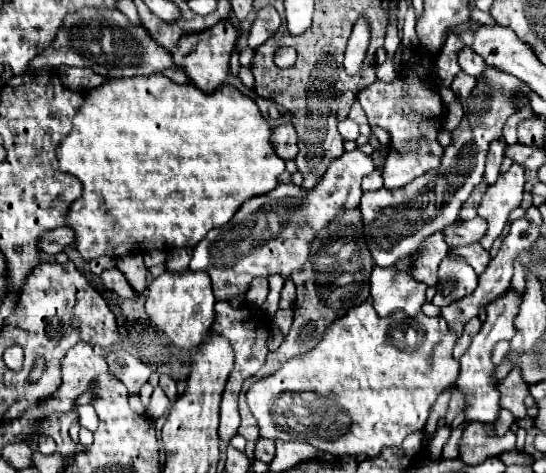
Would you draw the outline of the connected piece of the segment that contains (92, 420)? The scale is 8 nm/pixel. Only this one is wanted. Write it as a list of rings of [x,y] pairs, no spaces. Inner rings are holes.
[[[82,405],[82,407],[76,407],[76,413],[78,413],[78,419],[80,419],[80,425],[94,431],[94,427],[98,425],[98,417],[94,415],[94,407]]]

